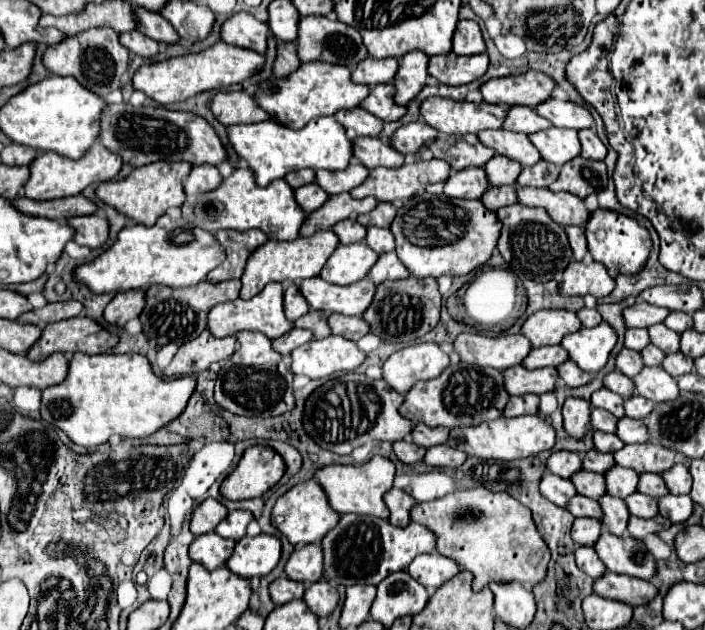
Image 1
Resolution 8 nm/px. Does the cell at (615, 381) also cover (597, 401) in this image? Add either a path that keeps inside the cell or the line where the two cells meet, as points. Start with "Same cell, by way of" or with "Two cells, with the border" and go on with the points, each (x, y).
Two cells, with the border (603, 386), (606, 386), (608, 389), (610, 389), (610, 391), (613, 391), (614, 393), (621, 395), (625, 400)

